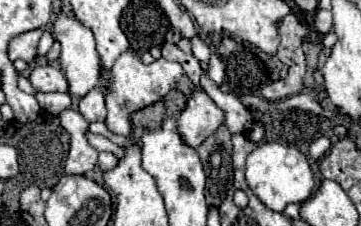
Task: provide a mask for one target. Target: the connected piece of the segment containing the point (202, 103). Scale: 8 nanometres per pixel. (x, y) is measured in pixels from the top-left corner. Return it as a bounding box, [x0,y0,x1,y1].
[178,87,224,149]

